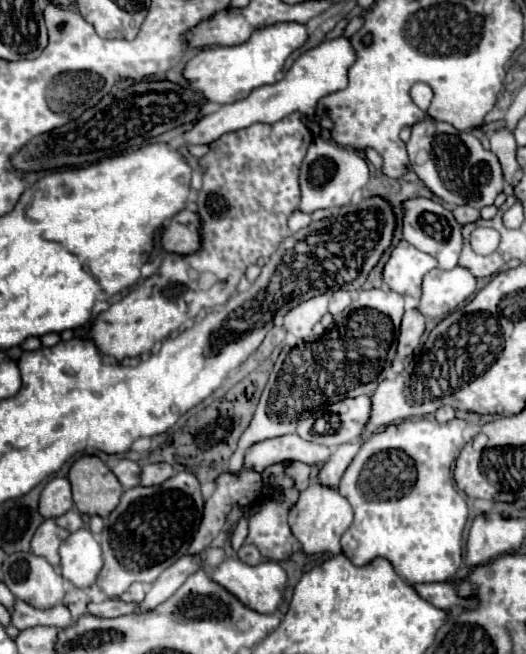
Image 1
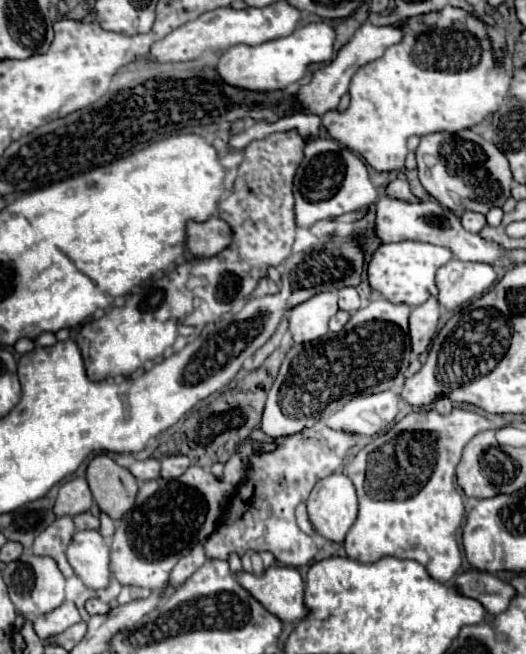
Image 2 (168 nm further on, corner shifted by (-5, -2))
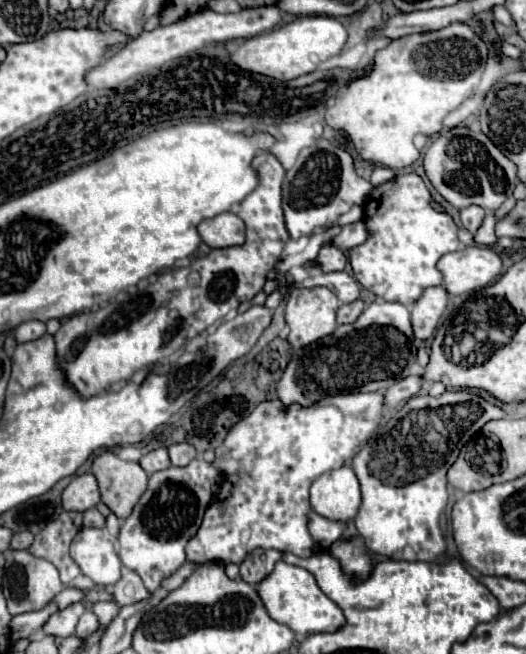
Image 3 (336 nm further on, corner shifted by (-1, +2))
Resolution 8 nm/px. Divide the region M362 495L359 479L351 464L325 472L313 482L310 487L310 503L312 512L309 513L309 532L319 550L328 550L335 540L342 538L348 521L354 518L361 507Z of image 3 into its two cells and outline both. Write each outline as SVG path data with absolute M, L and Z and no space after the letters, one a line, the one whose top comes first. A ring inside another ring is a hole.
M351 464L325 472L310 487L312 511L335 521L354 521L361 507L359 479Z
M314 511L309 513L309 532L319 550L328 550L335 540L342 538L348 522L329 520Z

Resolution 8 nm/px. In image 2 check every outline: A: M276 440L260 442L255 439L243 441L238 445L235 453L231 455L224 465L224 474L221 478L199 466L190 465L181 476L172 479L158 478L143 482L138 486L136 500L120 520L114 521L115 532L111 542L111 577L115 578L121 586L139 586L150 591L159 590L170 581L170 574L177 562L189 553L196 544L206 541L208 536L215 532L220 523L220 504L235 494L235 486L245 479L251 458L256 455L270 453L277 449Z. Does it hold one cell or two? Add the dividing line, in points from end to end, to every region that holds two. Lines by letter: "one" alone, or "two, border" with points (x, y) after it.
A: one

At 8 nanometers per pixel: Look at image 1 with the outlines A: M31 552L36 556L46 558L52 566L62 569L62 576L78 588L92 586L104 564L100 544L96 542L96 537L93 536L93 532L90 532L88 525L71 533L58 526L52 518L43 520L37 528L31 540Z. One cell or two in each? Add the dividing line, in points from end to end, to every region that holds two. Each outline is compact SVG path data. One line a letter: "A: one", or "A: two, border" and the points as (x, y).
A: two, border (71, 533), (59, 544), (58, 555), (60, 561), (58, 567)

